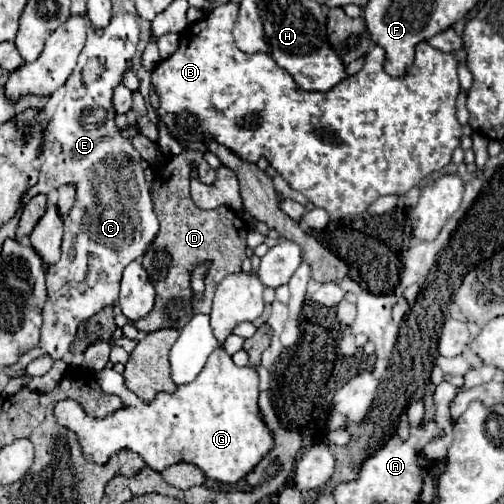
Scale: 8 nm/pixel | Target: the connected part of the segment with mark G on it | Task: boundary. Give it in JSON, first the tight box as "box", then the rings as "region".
{"box":[54,351,274,483],"region":[[[216,351],[208,357],[204,369],[198,373],[198,377],[192,383],[178,385],[174,393],[160,391],[152,401],[140,399],[136,393],[132,393],[124,385],[124,377],[116,373],[114,369],[104,368],[96,374],[96,378],[102,390],[112,395],[118,395],[122,399],[122,407],[114,411],[112,415],[106,415],[102,419],[86,415],[86,411],[74,401],[74,399],[62,399],[54,407],[56,419],[70,431],[76,433],[80,449],[84,457],[90,463],[104,465],[110,461],[110,457],[122,449],[130,449],[132,453],[140,455],[154,471],[164,471],[170,465],[176,463],[190,463],[196,465],[198,469],[204,471],[206,477],[222,481],[222,483],[238,483],[246,473],[256,467],[256,463],[270,451],[274,445],[274,439],[270,431],[266,429],[262,417],[260,417],[260,407],[258,407],[258,373],[250,365],[238,367],[230,355],[216,355]]]}

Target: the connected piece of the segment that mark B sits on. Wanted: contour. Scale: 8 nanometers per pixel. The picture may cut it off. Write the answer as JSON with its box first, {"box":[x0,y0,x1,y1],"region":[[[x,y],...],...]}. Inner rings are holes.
{"box":[152,3,462,219],"region":[[[226,3],[226,5],[218,5],[214,7],[214,11],[210,15],[206,15],[204,19],[188,25],[182,33],[180,33],[180,45],[178,51],[174,55],[170,55],[168,59],[160,61],[156,65],[156,69],[152,71],[152,85],[158,93],[160,99],[160,107],[158,107],[158,117],[162,119],[162,123],[168,127],[168,131],[180,141],[180,143],[194,143],[194,141],[202,141],[204,139],[218,139],[218,143],[222,143],[224,147],[228,147],[230,151],[234,151],[236,155],[240,155],[242,159],[256,163],[262,157],[268,159],[268,163],[290,183],[292,189],[300,191],[304,197],[308,197],[308,201],[312,201],[316,207],[322,207],[330,213],[332,219],[342,219],[346,215],[356,215],[356,213],[364,213],[370,203],[374,203],[378,197],[382,195],[406,195],[412,187],[416,187],[424,177],[428,177],[434,171],[440,171],[444,165],[450,163],[452,159],[452,151],[460,145],[462,139],[462,125],[456,119],[456,97],[460,93],[460,83],[458,83],[458,61],[454,57],[454,53],[444,53],[440,49],[434,49],[432,45],[428,45],[426,41],[422,41],[416,47],[416,61],[414,65],[408,69],[406,77],[390,77],[384,71],[384,51],[378,45],[370,45],[370,51],[366,53],[364,65],[362,69],[352,75],[342,79],[338,85],[334,85],[330,91],[320,93],[320,91],[302,91],[300,87],[296,87],[292,75],[288,71],[282,71],[282,67],[278,67],[274,63],[274,59],[270,59],[270,55],[262,55],[262,53],[242,53],[234,39],[232,39],[232,27],[236,23],[236,15],[238,15],[238,5],[236,3]]]}

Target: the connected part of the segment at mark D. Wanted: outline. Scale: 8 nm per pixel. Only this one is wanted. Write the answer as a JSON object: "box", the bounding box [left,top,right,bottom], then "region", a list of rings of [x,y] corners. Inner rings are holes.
{"box":[132,149,248,333],"region":[[[190,149],[190,151],[182,151],[180,155],[174,155],[168,163],[160,165],[152,181],[150,193],[152,193],[154,213],[160,221],[160,231],[156,239],[150,243],[148,251],[144,253],[142,265],[148,271],[148,277],[156,289],[156,301],[146,317],[136,319],[132,323],[138,331],[144,333],[166,329],[166,327],[180,331],[196,313],[210,313],[212,297],[218,283],[224,277],[238,273],[242,261],[246,259],[248,225],[236,211],[230,211],[228,207],[218,207],[212,211],[202,211],[200,207],[196,207],[190,197],[192,171],[198,173],[198,179],[202,183],[210,185],[216,179],[214,169],[202,157],[202,151]],[[200,263],[208,263],[210,267],[204,277],[204,285],[206,285],[204,297],[196,301],[190,289],[190,277],[194,267],[198,267]]]}

